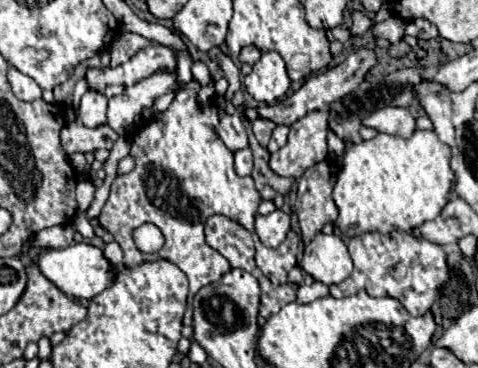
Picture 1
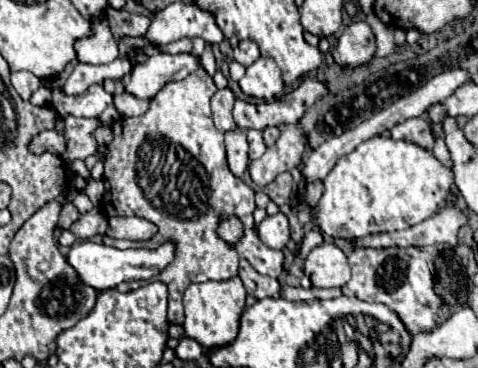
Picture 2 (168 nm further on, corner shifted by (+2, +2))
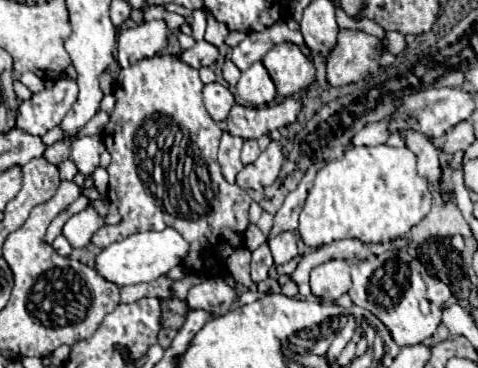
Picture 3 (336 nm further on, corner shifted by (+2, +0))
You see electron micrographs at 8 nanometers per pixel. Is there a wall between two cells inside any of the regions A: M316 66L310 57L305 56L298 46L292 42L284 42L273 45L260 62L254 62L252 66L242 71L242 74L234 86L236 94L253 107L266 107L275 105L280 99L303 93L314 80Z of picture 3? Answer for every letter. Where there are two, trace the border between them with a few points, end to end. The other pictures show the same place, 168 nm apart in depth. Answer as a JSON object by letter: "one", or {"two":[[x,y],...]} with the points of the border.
{"A":{"two":[[262,61],[261,63],[268,72],[280,98]]}}

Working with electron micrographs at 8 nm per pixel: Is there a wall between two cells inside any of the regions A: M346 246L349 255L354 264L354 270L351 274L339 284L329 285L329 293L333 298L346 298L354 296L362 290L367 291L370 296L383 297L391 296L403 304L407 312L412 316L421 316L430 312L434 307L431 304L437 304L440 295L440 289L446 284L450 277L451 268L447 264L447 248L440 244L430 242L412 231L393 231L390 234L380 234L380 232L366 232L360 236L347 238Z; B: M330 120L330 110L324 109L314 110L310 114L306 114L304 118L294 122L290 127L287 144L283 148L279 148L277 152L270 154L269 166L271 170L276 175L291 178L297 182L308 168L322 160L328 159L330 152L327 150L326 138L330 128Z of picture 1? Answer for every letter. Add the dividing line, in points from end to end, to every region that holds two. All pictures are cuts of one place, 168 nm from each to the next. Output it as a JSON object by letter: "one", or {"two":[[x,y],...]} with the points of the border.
{"A":"one","B":"one"}

